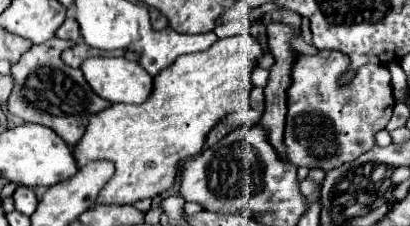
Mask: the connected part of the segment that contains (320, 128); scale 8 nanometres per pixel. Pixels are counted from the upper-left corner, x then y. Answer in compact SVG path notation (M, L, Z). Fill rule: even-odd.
M320 51L318 55L298 55L292 71L292 85L288 89L288 115L286 115L286 133L284 143L288 147L288 161L296 167L322 167L324 171L332 171L344 163L354 161L362 153L370 151L376 145L376 133L386 129L394 99L390 73L384 65L362 65L356 73L354 81L346 87L338 87L338 75L348 69L350 61L340 51Z

